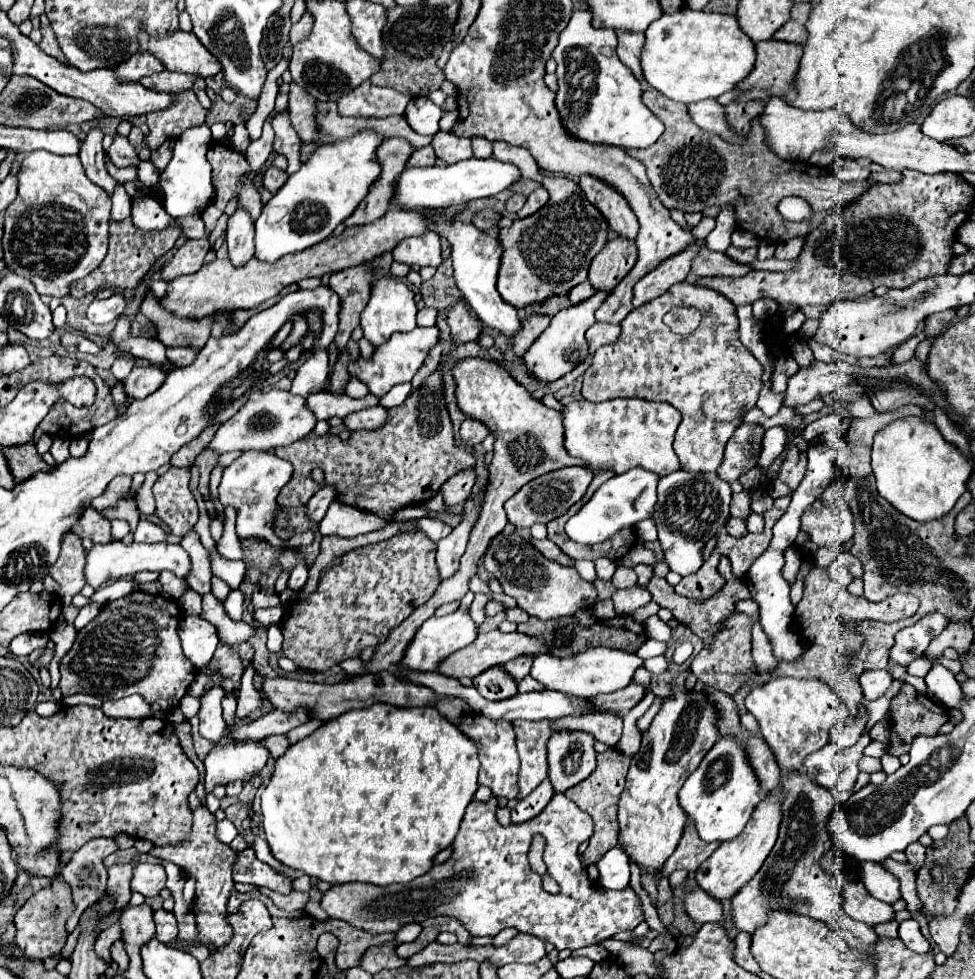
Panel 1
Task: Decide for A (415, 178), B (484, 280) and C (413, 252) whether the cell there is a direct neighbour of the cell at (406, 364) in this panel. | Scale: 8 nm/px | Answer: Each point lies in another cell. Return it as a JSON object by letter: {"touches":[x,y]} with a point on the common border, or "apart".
{"A":"apart","B":"apart","C":"apart"}

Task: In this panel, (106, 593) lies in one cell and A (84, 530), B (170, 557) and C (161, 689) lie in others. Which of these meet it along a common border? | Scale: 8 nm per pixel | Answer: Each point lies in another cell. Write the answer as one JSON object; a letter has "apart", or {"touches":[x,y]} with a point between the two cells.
{"A":"apart","B":{"touches":[111,580]},"C":{"touches":[120,597]}}

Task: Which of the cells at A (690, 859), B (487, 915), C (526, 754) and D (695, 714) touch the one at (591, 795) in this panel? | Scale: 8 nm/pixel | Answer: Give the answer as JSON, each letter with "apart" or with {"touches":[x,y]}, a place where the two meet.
{"A":"apart","B":{"touches":[583,810]},"C":"apart","D":{"touches":[618,801]}}

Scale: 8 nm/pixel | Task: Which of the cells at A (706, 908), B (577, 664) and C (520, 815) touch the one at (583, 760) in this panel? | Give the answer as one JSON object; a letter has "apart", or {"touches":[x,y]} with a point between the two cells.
{"A":"apart","B":"apart","C":{"touches":[552,785]}}

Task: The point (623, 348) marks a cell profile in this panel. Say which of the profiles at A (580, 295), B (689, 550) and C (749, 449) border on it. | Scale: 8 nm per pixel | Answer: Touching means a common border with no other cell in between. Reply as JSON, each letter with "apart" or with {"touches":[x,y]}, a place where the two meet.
{"A":"apart","B":{"touches":[697,472]},"C":{"touches":[726,445]}}

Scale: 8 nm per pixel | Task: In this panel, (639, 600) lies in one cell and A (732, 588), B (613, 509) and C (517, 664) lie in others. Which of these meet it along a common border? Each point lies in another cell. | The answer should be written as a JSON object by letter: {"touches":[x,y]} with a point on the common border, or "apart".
{"A":{"touches":[649,591]},"B":"apart","C":"apart"}

